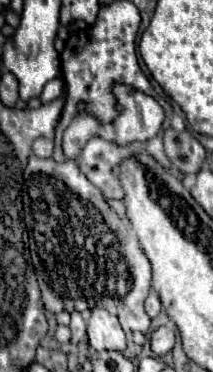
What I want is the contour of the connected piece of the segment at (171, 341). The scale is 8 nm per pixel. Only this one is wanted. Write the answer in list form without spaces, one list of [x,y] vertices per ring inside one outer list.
[[[159,326],[151,332],[151,350],[155,356],[163,356],[171,352],[175,346],[175,330],[171,326]]]

